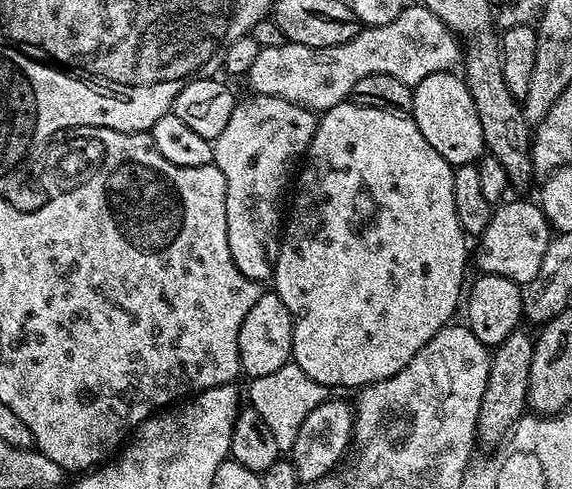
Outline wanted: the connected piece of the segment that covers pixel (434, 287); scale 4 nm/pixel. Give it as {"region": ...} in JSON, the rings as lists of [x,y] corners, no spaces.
{"region":[[[345,100],[334,108],[323,111],[319,115],[316,131],[308,146],[308,153],[303,159],[304,167],[300,170],[300,179],[295,179],[296,195],[292,198],[292,211],[287,211],[286,225],[282,230],[280,251],[276,261],[274,275],[274,291],[282,298],[282,303],[293,318],[293,350],[291,361],[310,380],[322,384],[326,388],[332,386],[356,386],[363,388],[386,380],[410,360],[425,346],[433,336],[453,321],[452,313],[456,305],[461,305],[462,291],[465,289],[464,269],[470,266],[470,246],[467,246],[464,229],[458,224],[458,212],[454,208],[454,167],[430,144],[426,144],[426,136],[418,132],[418,124],[411,116],[382,112],[378,108],[360,106],[355,100]]]}

